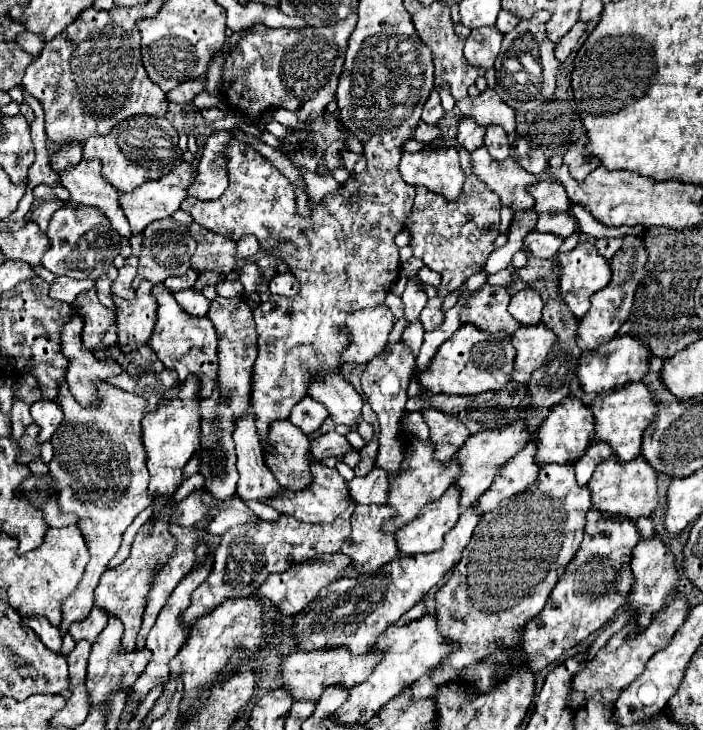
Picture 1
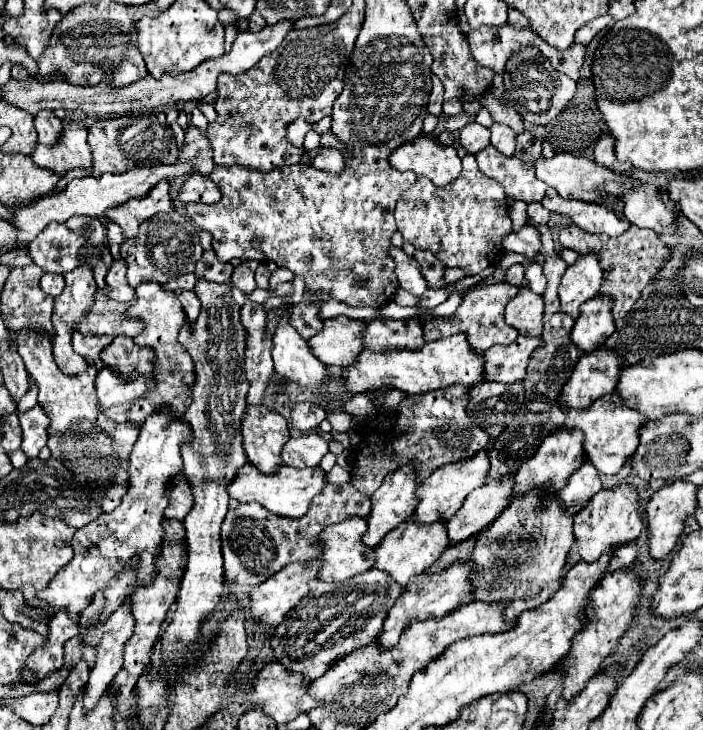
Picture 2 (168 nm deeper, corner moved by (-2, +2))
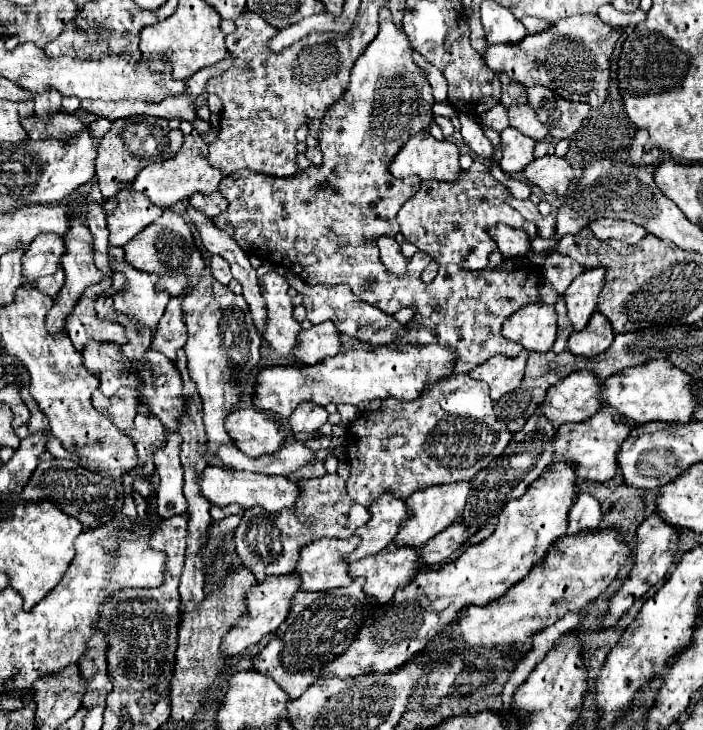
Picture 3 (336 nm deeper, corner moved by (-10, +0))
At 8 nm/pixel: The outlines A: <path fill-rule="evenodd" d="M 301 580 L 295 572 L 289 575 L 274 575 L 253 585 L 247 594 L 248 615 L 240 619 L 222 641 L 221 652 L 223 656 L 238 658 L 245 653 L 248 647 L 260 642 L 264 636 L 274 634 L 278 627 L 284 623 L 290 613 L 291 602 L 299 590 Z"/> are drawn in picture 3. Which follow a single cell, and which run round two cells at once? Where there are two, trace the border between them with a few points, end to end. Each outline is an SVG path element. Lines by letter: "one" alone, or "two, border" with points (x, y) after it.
A: one

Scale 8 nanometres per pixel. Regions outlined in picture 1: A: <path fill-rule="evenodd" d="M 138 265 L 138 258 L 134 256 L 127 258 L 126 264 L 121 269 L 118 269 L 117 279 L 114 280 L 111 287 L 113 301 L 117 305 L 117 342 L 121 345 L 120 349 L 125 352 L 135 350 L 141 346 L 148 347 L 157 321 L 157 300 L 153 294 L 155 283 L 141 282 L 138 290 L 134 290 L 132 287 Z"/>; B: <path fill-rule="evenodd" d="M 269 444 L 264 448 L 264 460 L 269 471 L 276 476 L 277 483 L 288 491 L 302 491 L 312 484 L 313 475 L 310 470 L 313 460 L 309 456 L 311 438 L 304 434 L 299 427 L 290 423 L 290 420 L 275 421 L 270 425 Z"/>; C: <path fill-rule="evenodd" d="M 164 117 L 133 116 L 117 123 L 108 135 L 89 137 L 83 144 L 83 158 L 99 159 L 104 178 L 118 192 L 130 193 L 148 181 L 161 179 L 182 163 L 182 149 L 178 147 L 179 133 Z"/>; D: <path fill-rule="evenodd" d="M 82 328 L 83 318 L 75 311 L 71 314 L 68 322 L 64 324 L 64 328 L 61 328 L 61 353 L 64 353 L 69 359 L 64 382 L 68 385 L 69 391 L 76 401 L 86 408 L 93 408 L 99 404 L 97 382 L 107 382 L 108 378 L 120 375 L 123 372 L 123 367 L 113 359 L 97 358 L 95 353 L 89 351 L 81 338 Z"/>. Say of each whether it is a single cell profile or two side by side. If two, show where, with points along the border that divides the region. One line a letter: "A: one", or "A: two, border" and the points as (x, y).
A: two, border (136, 290), (132, 299), (125, 299), (117, 295), (113, 296)
B: one
C: one
D: one

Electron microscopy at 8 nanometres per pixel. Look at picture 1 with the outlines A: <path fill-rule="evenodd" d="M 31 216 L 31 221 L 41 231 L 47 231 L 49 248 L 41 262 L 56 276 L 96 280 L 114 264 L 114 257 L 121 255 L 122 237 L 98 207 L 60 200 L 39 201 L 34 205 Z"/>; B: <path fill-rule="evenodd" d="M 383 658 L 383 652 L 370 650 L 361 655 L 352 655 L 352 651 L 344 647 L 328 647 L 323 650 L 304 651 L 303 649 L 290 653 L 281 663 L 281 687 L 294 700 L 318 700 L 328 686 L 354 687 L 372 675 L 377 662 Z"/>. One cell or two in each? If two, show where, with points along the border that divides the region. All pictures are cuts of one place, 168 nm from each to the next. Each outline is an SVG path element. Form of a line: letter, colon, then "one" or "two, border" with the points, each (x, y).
A: two, border (65, 203), (51, 215), (47, 224), (47, 230)
B: one

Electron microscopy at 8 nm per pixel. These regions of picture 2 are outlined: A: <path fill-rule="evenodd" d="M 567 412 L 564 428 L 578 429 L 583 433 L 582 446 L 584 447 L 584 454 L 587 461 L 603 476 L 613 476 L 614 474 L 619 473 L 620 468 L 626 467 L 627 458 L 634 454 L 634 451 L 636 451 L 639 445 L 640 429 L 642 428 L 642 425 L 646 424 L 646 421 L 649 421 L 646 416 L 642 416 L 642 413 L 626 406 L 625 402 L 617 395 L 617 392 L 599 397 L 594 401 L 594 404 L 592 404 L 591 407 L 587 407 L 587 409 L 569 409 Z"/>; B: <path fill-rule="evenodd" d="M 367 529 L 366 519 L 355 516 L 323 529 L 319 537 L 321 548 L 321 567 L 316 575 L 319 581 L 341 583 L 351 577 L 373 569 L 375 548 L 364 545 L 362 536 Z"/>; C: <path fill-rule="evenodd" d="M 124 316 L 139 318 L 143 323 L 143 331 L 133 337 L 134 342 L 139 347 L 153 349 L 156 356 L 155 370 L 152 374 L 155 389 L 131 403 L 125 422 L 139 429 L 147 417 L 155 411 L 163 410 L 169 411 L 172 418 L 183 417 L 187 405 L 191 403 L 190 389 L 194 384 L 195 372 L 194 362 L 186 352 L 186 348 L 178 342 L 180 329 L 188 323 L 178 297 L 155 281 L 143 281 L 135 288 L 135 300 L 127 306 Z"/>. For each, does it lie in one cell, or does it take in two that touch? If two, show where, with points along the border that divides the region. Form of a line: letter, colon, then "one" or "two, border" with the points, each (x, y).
A: one
B: one
C: one

